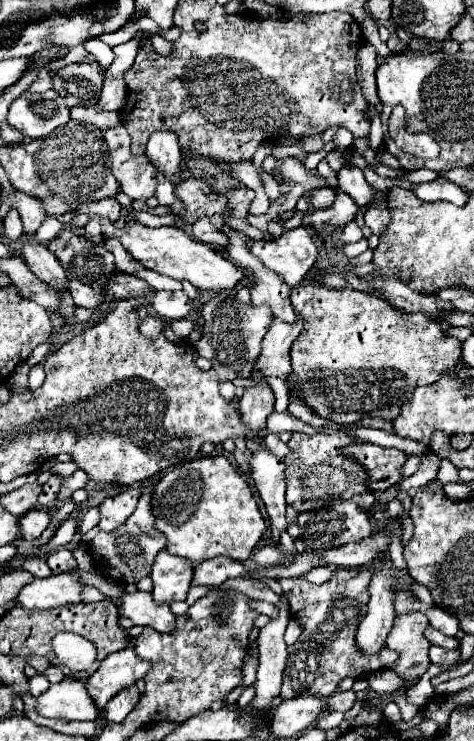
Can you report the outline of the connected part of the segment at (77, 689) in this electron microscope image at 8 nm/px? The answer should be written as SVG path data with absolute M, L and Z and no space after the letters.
M72 678L52 684L44 694L40 694L36 698L36 710L44 718L64 720L98 720L100 716L84 682Z

